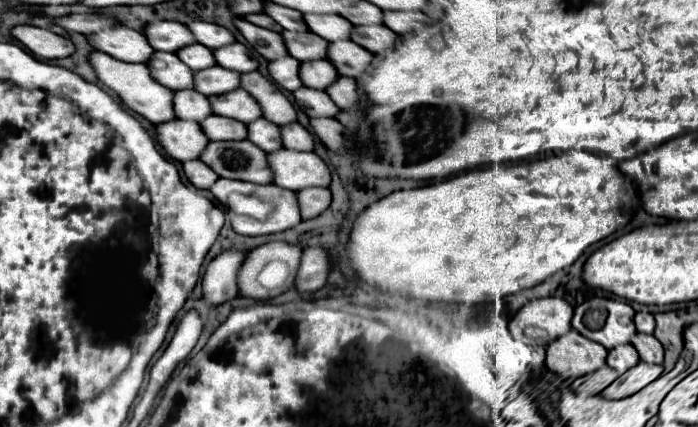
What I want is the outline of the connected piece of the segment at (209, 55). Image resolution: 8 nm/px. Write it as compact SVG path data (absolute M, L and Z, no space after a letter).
M200 43L188 45L188 47L180 49L176 55L178 55L192 71L202 71L202 69L208 69L208 67L216 65L214 53L212 53L208 47L200 45Z

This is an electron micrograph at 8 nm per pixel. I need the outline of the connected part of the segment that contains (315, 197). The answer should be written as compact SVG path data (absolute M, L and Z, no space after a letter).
M324 187L302 189L302 191L298 191L298 203L300 203L302 219L314 219L330 207L332 193L330 193L330 189L324 189Z

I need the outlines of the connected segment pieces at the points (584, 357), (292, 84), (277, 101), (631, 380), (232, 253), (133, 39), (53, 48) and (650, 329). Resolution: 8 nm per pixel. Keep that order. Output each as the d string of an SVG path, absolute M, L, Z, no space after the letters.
M572 329L548 345L546 367L562 379L576 379L604 367L606 353L604 345L590 341Z
M284 57L280 61L272 61L270 63L270 75L272 79L288 89L288 91L296 91L302 87L302 79L298 77L298 69L300 69L300 63L294 59L294 57Z
M258 71L242 75L242 89L246 89L260 103L262 113L268 121L280 127L298 121L292 103L278 91L278 87L272 81L268 81Z
M642 361L634 369L628 369L624 375L620 375L618 381L614 381L614 385L602 391L602 395L608 399L624 399L628 395L634 395L654 379L658 379L662 373L664 373L662 365L646 365Z
M228 249L216 255L202 277L204 299L212 305L220 305L238 297L238 269L246 259L246 251Z
M114 27L88 37L94 49L112 55L114 59L126 63L148 63L154 55L152 45L146 41L144 33L138 33L128 27Z
M20 25L12 29L12 35L36 57L42 59L62 59L70 57L74 53L74 43L62 35L56 35L48 29L40 27L30 27L30 25Z
M648 309L638 311L634 321L636 321L636 329L640 333L654 333L654 329L656 329L656 319L654 319L654 315Z

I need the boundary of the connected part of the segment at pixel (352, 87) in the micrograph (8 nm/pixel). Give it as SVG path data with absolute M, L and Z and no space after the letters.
M338 77L334 85L326 89L326 93L332 97L332 101L342 109L342 111L354 111L360 107L360 95L358 95L358 85L350 77Z

